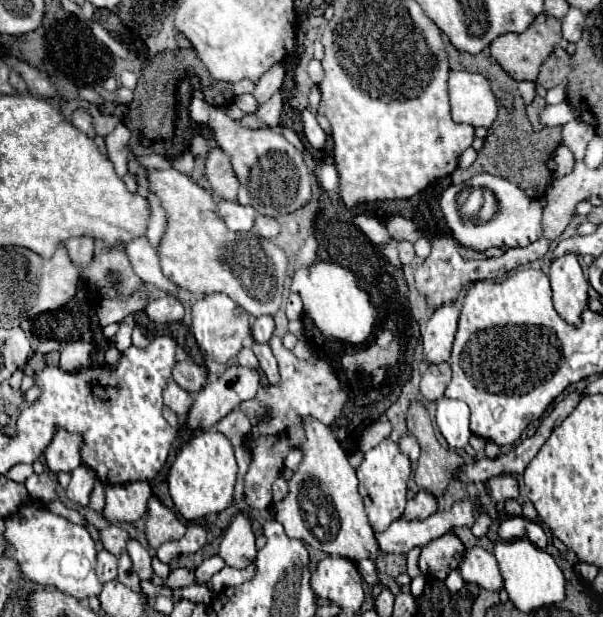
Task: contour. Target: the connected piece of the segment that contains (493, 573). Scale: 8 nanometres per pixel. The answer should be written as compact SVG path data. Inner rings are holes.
M478 545L464 551L458 571L466 583L478 583L488 591L500 591L504 585L496 557Z

